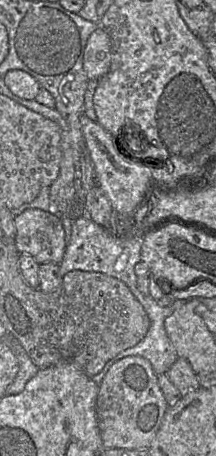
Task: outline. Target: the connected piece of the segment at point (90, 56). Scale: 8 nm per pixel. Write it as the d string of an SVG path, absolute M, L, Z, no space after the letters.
M102 27L89 36L83 57L83 69L89 80L102 78L110 69L110 37Z

